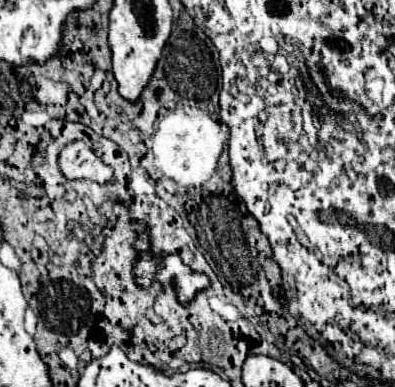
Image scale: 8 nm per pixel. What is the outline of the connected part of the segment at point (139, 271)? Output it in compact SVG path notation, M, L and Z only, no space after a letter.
M141 225L141 231L135 237L135 241L133 241L133 249L137 251L135 261L133 261L133 269L131 269L133 281L135 281L137 287L145 287L145 289L151 287L151 283L169 285L175 291L177 301L183 303L183 307L187 307L195 299L197 293L201 293L201 291L205 291L205 289L211 287L211 281L209 281L209 277L205 273L191 271L191 267L187 263L183 263L179 255L173 255L173 253L159 253L159 255L155 255L155 251L151 249L149 231L151 231L149 225Z

